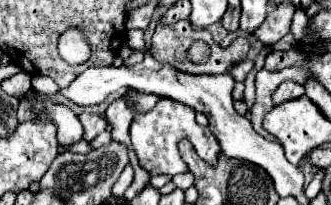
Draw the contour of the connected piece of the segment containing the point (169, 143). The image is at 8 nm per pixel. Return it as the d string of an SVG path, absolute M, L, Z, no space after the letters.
M160 100L160 104L154 108L154 116L152 116L152 112L148 112L144 116L136 116L130 126L130 138L132 138L132 146L136 150L136 156L142 164L142 168L146 168L152 176L156 176L156 174L174 176L174 174L188 170L178 152L180 140L190 140L194 144L196 152L206 162L216 162L216 156L220 152L220 146L218 146L214 134L210 132L210 128L200 126L196 122L196 110L182 102L176 102L176 100Z

